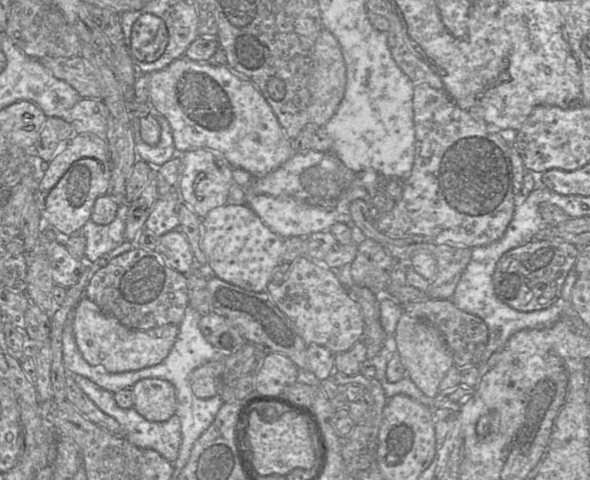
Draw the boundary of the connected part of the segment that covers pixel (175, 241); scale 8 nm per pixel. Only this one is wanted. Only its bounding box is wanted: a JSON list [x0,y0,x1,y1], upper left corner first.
[156,230,196,273]

